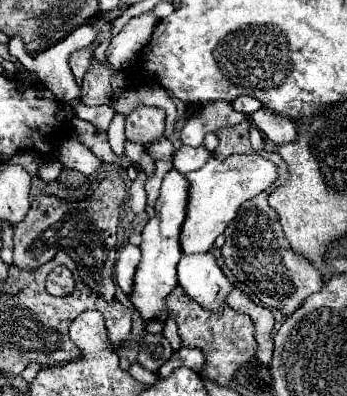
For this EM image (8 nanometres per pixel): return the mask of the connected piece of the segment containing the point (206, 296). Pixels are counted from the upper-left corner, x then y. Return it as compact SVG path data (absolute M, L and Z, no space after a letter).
M211 251L205 255L183 255L177 265L177 277L185 293L209 311L221 311L233 287Z

